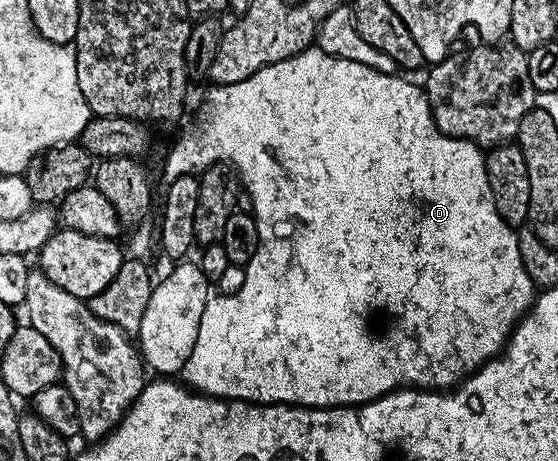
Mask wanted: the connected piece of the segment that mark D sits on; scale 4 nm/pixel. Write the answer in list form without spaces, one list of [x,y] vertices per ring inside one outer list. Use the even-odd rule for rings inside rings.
[[[312,46],[312,47],[309,47],[309,48],[306,48],[306,50],[304,50],[304,51],[303,51],[303,52],[299,52],[299,53],[298,53],[298,54],[296,54],[296,56],[290,56],[290,58],[288,58],[288,60],[282,60],[282,61],[281,61],[281,62],[273,62],[273,63],[272,63],[272,64],[267,64],[267,65],[265,65],[265,67],[263,67],[263,68],[262,68],[262,69],[261,69],[261,70],[257,70],[257,71],[256,71],[256,72],[254,72],[254,73],[253,73],[253,74],[249,74],[249,78],[245,78],[245,79],[244,79],[244,80],[242,80],[242,81],[241,81],[241,82],[233,82],[233,83],[232,83],[232,84],[217,84],[217,85],[214,85],[214,86],[211,86],[211,87],[208,87],[208,89],[209,89],[209,90],[208,90],[208,92],[207,92],[207,101],[205,101],[205,102],[204,102],[204,104],[203,104],[203,113],[201,113],[201,114],[200,114],[200,116],[199,116],[199,121],[197,121],[197,122],[196,122],[196,124],[195,124],[195,128],[191,128],[191,129],[189,129],[189,130],[188,130],[188,132],[187,132],[187,133],[185,133],[185,134],[184,134],[184,136],[183,136],[183,137],[181,137],[181,138],[180,138],[180,140],[179,140],[179,141],[177,141],[177,142],[176,142],[176,144],[175,144],[175,145],[173,145],[173,146],[172,146],[172,148],[171,148],[171,153],[169,153],[169,154],[168,154],[168,156],[167,156],[167,161],[165,161],[165,162],[164,162],[164,164],[163,164],[163,176],[164,176],[164,178],[165,178],[165,179],[164,179],[164,181],[167,181],[167,182],[170,182],[170,181],[172,181],[172,180],[176,180],[176,179],[177,179],[177,178],[181,178],[181,177],[182,177],[182,176],[193,176],[193,175],[196,175],[196,173],[198,173],[198,172],[199,172],[199,171],[200,171],[200,170],[202,170],[202,169],[204,169],[204,168],[207,168],[207,167],[209,167],[209,166],[210,166],[210,165],[211,165],[211,164],[221,164],[221,163],[224,163],[224,164],[230,164],[230,165],[231,165],[231,167],[232,167],[232,168],[234,168],[234,169],[235,169],[235,171],[236,171],[236,173],[237,173],[237,175],[238,175],[238,177],[239,177],[239,179],[240,179],[240,181],[241,181],[241,184],[242,184],[242,187],[243,187],[243,188],[244,188],[244,189],[246,189],[246,190],[247,190],[247,191],[248,191],[248,192],[249,192],[249,195],[250,195],[250,197],[251,197],[251,199],[252,199],[252,200],[253,200],[253,215],[254,215],[254,217],[255,217],[255,221],[256,221],[256,222],[257,222],[257,234],[258,234],[258,235],[259,235],[259,248],[258,248],[258,250],[257,250],[257,251],[255,251],[255,253],[254,253],[254,254],[253,254],[253,258],[252,258],[252,259],[251,259],[251,261],[249,261],[249,263],[247,263],[247,264],[246,264],[246,266],[245,266],[245,267],[246,267],[246,270],[247,270],[247,273],[246,273],[246,274],[245,274],[245,286],[241,286],[241,290],[237,290],[237,294],[233,294],[233,295],[232,295],[232,296],[223,296],[223,297],[222,297],[222,298],[218,298],[218,299],[219,299],[219,300],[215,300],[215,298],[211,298],[211,299],[208,299],[208,302],[207,302],[207,305],[206,305],[206,306],[205,306],[205,314],[201,314],[201,326],[200,326],[200,327],[199,327],[199,329],[198,329],[198,330],[197,330],[197,342],[196,342],[196,343],[195,343],[195,345],[194,345],[194,346],[193,346],[193,354],[192,354],[192,355],[191,355],[191,357],[190,357],[190,358],[188,358],[188,360],[187,360],[187,361],[186,361],[186,362],[185,362],[185,366],[184,366],[184,367],[183,367],[183,370],[182,370],[182,373],[181,373],[181,380],[182,380],[182,383],[183,383],[183,384],[184,384],[184,385],[186,385],[186,387],[188,387],[188,388],[190,388],[190,389],[192,389],[192,390],[194,390],[194,391],[195,391],[195,392],[196,392],[196,393],[199,393],[199,394],[206,394],[206,395],[208,395],[208,396],[215,396],[215,397],[217,397],[217,398],[218,398],[218,400],[244,400],[244,402],[246,402],[246,403],[247,403],[247,404],[289,404],[289,405],[292,405],[292,406],[298,406],[298,407],[301,407],[301,408],[309,408],[309,409],[312,409],[312,410],[334,410],[334,409],[337,409],[337,408],[350,408],[350,407],[352,407],[352,406],[358,406],[358,405],[361,405],[361,404],[368,404],[368,403],[369,403],[369,402],[373,402],[373,401],[374,401],[374,400],[376,400],[376,399],[377,399],[377,398],[381,398],[381,397],[382,397],[382,396],[388,396],[388,395],[389,395],[389,394],[390,394],[390,393],[391,393],[391,392],[398,392],[398,391],[399,391],[399,389],[400,389],[400,388],[417,388],[417,389],[420,389],[420,390],[451,390],[451,389],[454,389],[454,388],[455,388],[455,387],[456,387],[456,386],[458,386],[458,385],[460,385],[460,384],[462,384],[462,383],[463,383],[463,381],[464,381],[464,380],[466,380],[466,379],[467,379],[467,377],[469,377],[469,376],[471,376],[471,375],[472,375],[472,374],[473,374],[473,373],[475,373],[475,372],[477,372],[477,371],[479,371],[479,369],[480,369],[480,368],[482,368],[482,367],[483,367],[483,365],[485,365],[485,364],[488,364],[488,363],[489,363],[489,361],[490,361],[490,360],[493,360],[493,359],[495,359],[495,357],[496,357],[496,356],[498,356],[498,355],[500,355],[500,353],[502,353],[502,352],[503,352],[503,351],[504,351],[504,349],[506,349],[506,346],[507,346],[507,342],[508,342],[508,340],[510,340],[510,339],[511,339],[511,333],[512,333],[512,332],[514,332],[514,330],[515,330],[515,325],[516,325],[516,324],[518,324],[518,323],[519,323],[519,321],[520,321],[520,320],[522,320],[522,318],[523,318],[523,316],[524,316],[524,315],[525,315],[525,314],[526,314],[526,312],[528,312],[528,311],[529,311],[529,309],[530,309],[530,307],[531,307],[531,305],[532,305],[532,303],[533,303],[533,301],[534,301],[534,299],[535,299],[535,297],[536,297],[536,295],[537,295],[537,285],[536,285],[536,284],[534,284],[534,283],[533,283],[533,281],[531,281],[531,279],[530,279],[530,278],[529,278],[529,274],[528,274],[528,273],[527,273],[527,271],[526,271],[526,270],[525,270],[525,266],[524,266],[524,265],[523,265],[523,263],[522,263],[522,262],[521,262],[521,250],[520,250],[520,249],[519,249],[519,233],[518,233],[518,231],[516,231],[516,229],[515,229],[515,228],[514,228],[514,227],[512,227],[512,225],[510,225],[510,224],[506,224],[506,222],[504,222],[504,221],[503,221],[503,219],[502,219],[502,218],[501,218],[501,214],[497,214],[497,206],[496,206],[496,205],[495,205],[495,203],[494,203],[494,202],[493,202],[493,190],[492,190],[492,189],[491,189],[491,187],[490,187],[490,186],[489,186],[489,178],[488,178],[488,177],[487,177],[487,162],[486,162],[486,159],[485,159],[485,152],[484,152],[484,149],[483,149],[483,148],[482,148],[482,147],[480,147],[480,145],[478,145],[478,144],[475,144],[475,143],[473,143],[473,141],[471,141],[471,140],[456,140],[456,139],[455,139],[455,137],[453,137],[453,136],[447,136],[447,135],[445,135],[445,134],[444,134],[444,132],[441,132],[441,131],[439,131],[439,128],[438,128],[438,127],[437,127],[437,125],[436,125],[436,124],[435,124],[435,119],[434,119],[434,118],[433,118],[433,114],[432,114],[432,113],[431,113],[431,104],[430,104],[430,102],[429,102],[429,101],[428,101],[428,100],[427,100],[427,93],[426,93],[426,91],[424,91],[424,89],[423,89],[423,88],[422,88],[422,87],[420,87],[420,85],[419,85],[419,88],[418,88],[418,86],[417,86],[417,85],[415,85],[415,84],[414,84],[414,82],[413,82],[413,81],[411,81],[411,80],[406,80],[406,78],[405,78],[405,77],[403,77],[403,76],[399,76],[399,75],[403,75],[403,74],[392,74],[392,73],[390,73],[390,72],[378,72],[378,71],[377,71],[377,70],[373,70],[373,69],[372,69],[372,68],[370,68],[370,67],[369,67],[369,66],[361,66],[361,62],[349,62],[349,61],[348,61],[348,60],[346,60],[346,59],[345,59],[345,58],[337,58],[337,57],[336,57],[336,56],[334,56],[334,55],[333,55],[333,54],[325,54],[325,50],[321,50],[321,49],[320,49],[320,48],[319,48],[319,47],[318,47],[318,46]]]

